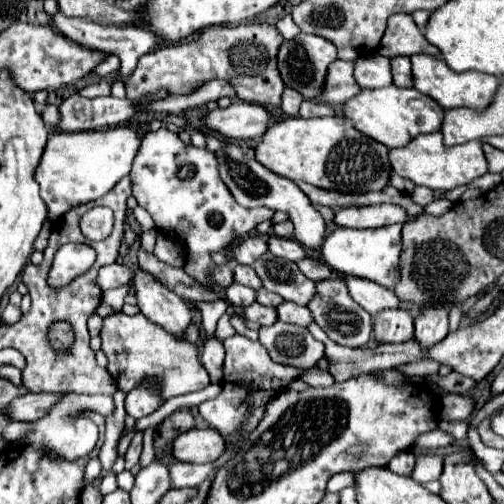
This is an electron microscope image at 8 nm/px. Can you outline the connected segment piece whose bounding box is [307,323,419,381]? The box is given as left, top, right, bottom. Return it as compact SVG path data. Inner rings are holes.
M311 323L307 329L315 339L319 339L325 345L325 357L335 363L335 371L331 371L335 381L343 381L375 369L405 365L415 361L415 355L419 355L419 345L413 339L411 343L403 345L377 345L371 349L351 349L339 347L339 343L331 343L331 339L317 323Z

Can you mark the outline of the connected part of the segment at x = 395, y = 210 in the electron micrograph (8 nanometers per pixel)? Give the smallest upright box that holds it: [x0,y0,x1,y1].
[333,205,407,229]

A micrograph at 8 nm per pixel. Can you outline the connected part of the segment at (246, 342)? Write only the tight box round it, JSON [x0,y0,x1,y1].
[171,335,305,487]

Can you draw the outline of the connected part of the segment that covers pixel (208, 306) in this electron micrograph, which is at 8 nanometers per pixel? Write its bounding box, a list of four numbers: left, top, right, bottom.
[188,299,228,342]

